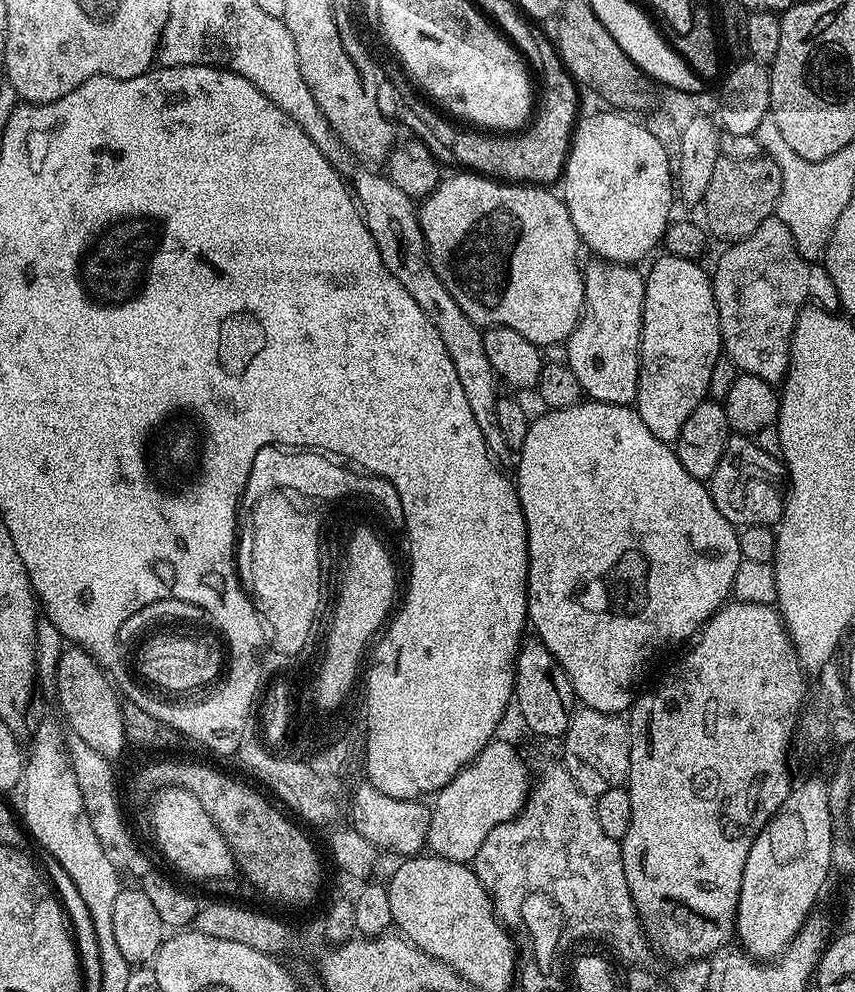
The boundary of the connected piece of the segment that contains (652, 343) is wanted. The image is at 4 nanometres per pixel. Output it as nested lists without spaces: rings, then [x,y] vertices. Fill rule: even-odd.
[[[660,255],[655,257],[657,260],[653,262],[652,269],[646,272],[644,276],[644,321],[642,322],[642,334],[640,335],[640,381],[638,382],[634,407],[636,413],[642,418],[642,422],[646,422],[646,427],[650,429],[650,434],[654,434],[654,438],[665,442],[675,442],[682,430],[682,422],[686,422],[686,418],[690,418],[690,414],[694,414],[694,410],[708,396],[710,370],[714,370],[714,362],[722,359],[720,319],[718,318],[718,306],[714,302],[712,277],[707,271],[704,273],[703,263],[687,260],[681,256]]]

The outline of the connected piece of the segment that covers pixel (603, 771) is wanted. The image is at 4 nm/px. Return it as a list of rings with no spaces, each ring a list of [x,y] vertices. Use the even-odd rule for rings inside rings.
[[[577,707],[573,711],[570,726],[562,737],[564,769],[587,796],[595,798],[606,794],[606,790],[619,788],[628,779],[631,737],[627,723],[619,715]]]

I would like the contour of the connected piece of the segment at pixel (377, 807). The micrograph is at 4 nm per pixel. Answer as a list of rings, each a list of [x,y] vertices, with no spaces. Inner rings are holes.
[[[361,783],[351,793],[350,826],[362,837],[369,839],[373,846],[385,853],[397,852],[397,857],[407,858],[423,853],[428,839],[428,823],[432,817],[431,807],[423,799],[399,800],[382,794],[373,784]]]

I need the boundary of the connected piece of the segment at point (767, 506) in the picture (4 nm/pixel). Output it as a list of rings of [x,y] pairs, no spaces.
[[[729,435],[718,470],[714,470],[710,481],[710,491],[718,510],[722,510],[726,519],[741,529],[776,526],[784,517],[785,465],[766,449],[759,448],[756,442],[750,436]]]

